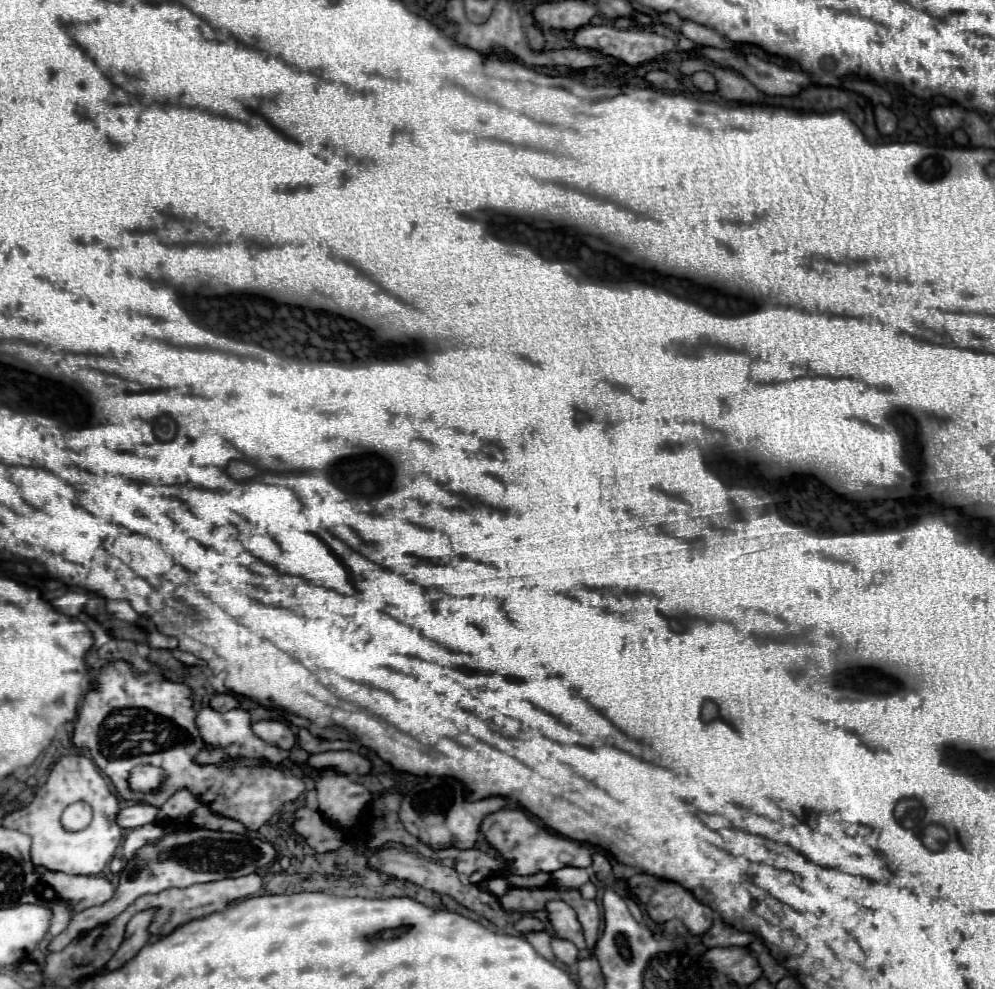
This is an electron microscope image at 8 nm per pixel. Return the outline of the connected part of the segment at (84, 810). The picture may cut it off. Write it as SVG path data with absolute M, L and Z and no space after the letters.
M77 802L65 808L63 816L61 816L61 826L67 832L77 832L87 828L87 824L91 822L91 806L85 802Z

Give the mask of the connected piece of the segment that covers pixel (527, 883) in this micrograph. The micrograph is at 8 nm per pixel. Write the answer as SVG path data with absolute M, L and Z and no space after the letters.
M507 872L507 878L517 884L519 888L541 888L549 882L549 874L535 874L535 876L529 876L529 878L521 878L521 876L513 876Z

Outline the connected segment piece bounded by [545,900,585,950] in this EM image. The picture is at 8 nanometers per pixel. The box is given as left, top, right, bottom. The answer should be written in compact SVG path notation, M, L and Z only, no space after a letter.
M563 900L547 902L545 910L549 914L549 922L551 922L553 934L557 938L573 942L579 950L585 950L585 938L581 934L581 924L577 922L575 910L569 904L565 904Z

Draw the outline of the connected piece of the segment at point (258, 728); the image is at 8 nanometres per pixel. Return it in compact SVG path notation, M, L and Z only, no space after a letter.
M267 720L267 722L255 722L251 726L253 734L257 738L261 738L267 744L273 744L277 748L289 750L295 744L295 736L291 732L291 728L285 722L277 722L277 720Z

